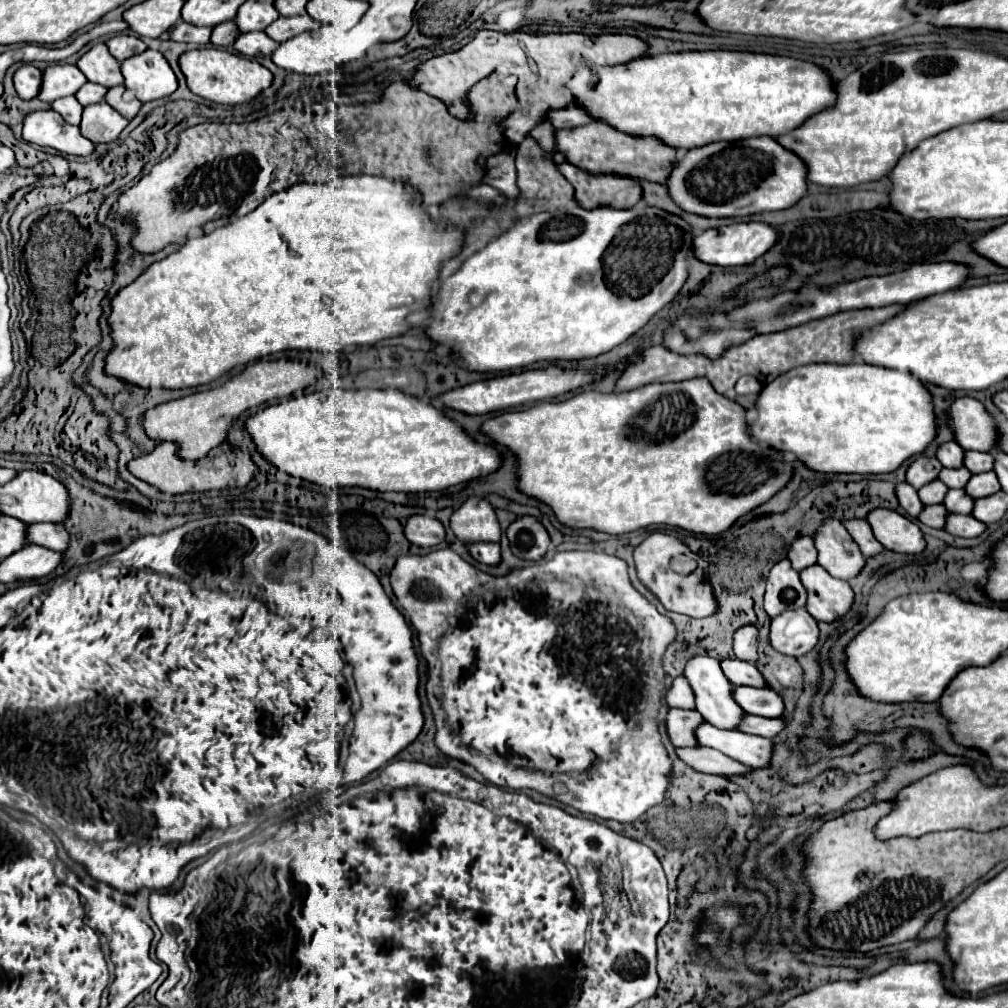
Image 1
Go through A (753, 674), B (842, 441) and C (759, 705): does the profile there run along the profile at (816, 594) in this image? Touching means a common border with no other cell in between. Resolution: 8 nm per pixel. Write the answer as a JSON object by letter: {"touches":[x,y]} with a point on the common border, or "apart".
{"A":"apart","B":"apart","C":"apart"}

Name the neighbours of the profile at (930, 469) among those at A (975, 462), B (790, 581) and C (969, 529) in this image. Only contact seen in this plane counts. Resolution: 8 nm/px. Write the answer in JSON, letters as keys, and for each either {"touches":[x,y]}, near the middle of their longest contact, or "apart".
{"A":"apart","B":"apart","C":"apart"}

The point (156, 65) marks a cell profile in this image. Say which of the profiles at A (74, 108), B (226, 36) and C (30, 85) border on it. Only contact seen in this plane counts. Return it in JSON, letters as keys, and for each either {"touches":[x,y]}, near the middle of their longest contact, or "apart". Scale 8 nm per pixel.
{"A":"apart","B":"apart","C":"apart"}

